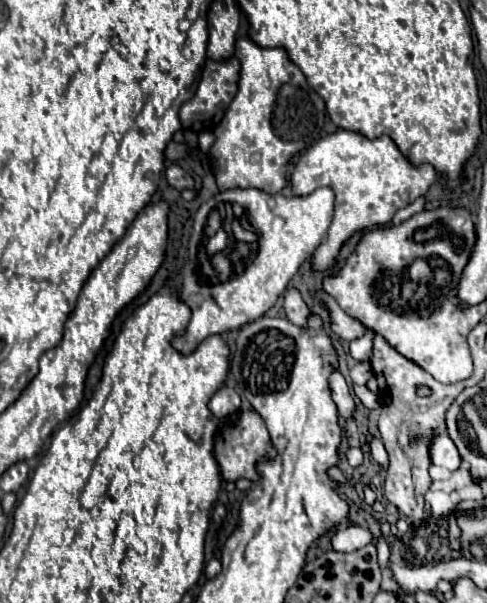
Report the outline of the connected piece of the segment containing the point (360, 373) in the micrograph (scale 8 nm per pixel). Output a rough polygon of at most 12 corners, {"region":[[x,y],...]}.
{"region":[[359,362],[351,368],[353,384],[367,384],[371,364]]}

